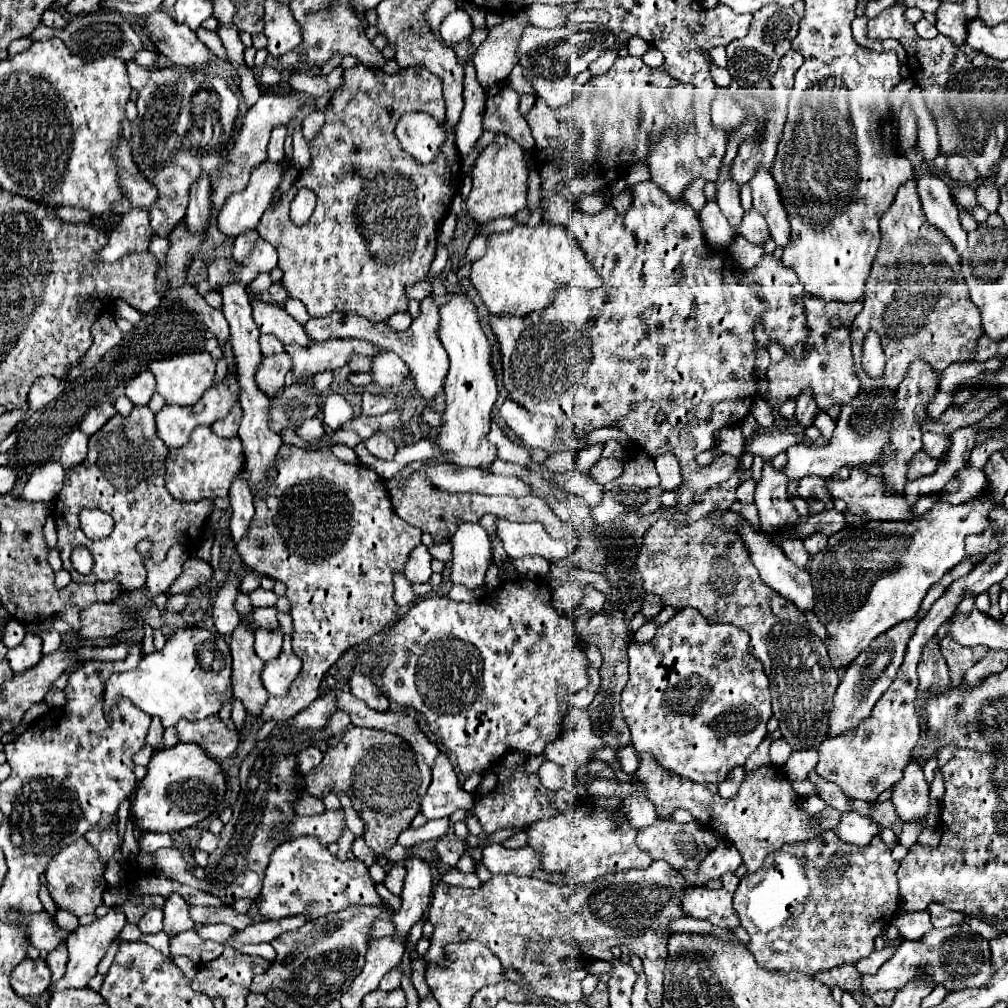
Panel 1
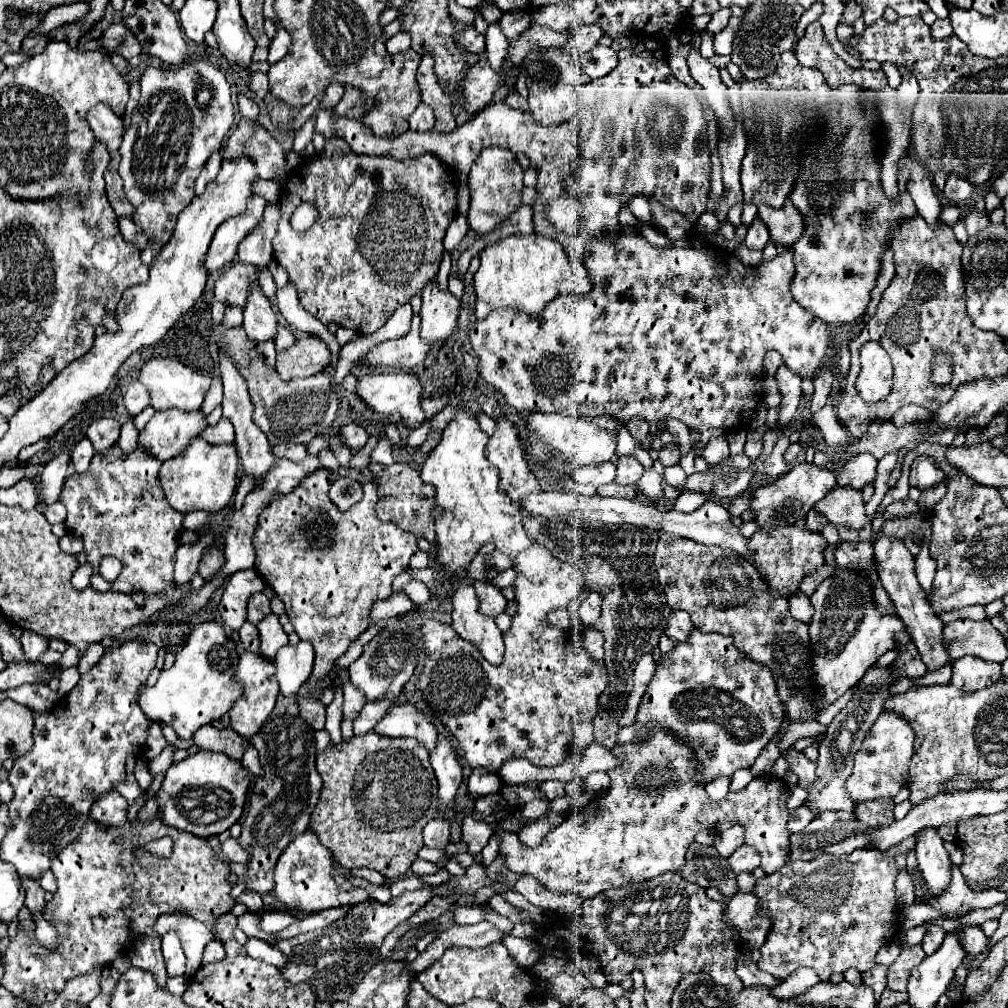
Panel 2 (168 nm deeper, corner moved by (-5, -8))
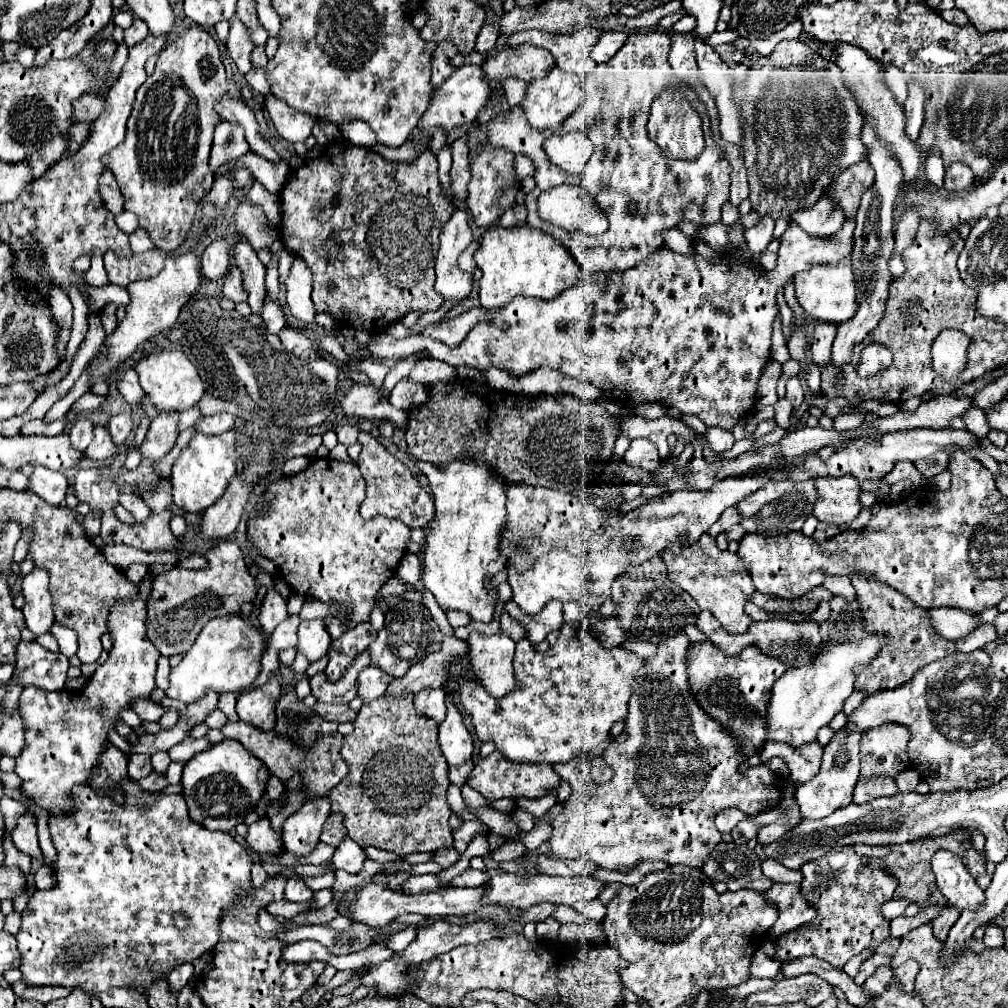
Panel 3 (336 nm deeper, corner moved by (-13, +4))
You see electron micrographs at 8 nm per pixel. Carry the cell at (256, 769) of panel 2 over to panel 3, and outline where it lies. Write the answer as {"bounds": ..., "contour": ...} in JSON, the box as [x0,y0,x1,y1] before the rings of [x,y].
{"bounds":[267,776,283,802],"contour":[[[275,776],[269,778],[269,784],[267,784],[267,796],[269,796],[269,802],[281,802],[281,796],[283,796],[283,784],[281,784],[281,780],[277,780]]]}

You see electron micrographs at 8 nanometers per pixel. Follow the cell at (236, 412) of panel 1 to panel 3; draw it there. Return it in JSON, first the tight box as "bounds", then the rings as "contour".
{"bounds":[195,412,235,434],"contour":[[[221,412],[215,416],[203,416],[195,422],[195,430],[201,434],[221,434],[225,430],[231,430],[235,424],[235,416]]]}

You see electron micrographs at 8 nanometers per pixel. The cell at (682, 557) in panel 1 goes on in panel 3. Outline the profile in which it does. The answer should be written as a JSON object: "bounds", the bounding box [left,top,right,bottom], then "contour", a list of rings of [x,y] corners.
{"bounds":[663,534,753,632],"contour":[[[703,534],[695,544],[685,544],[679,554],[665,552],[663,562],[667,564],[669,578],[689,592],[701,610],[711,610],[727,632],[747,632],[751,618],[745,614],[743,606],[747,602],[747,594],[753,592],[753,584],[749,580],[749,572],[745,572],[743,560],[735,556],[735,552],[721,552],[715,540],[709,538],[709,534]]]}

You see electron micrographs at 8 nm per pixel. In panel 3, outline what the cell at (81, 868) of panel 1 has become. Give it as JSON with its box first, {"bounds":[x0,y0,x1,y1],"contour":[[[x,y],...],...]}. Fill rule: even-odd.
{"bounds":[17,778,253,992],"contour":[[[125,778],[125,784],[121,784],[121,788],[125,788],[125,806],[119,806],[117,802],[109,800],[109,796],[101,796],[101,792],[97,792],[95,788],[85,784],[85,786],[73,788],[73,812],[69,812],[69,816],[49,816],[49,832],[51,832],[53,846],[57,850],[57,862],[53,866],[53,874],[55,874],[57,882],[51,890],[37,890],[31,896],[27,908],[23,910],[21,932],[17,934],[23,980],[31,986],[65,986],[65,988],[79,986],[79,988],[85,988],[87,992],[103,992],[113,986],[147,988],[147,984],[153,984],[153,980],[167,978],[175,966],[179,966],[183,962],[193,962],[195,958],[209,952],[219,940],[219,916],[233,904],[235,890],[249,892],[249,888],[251,888],[249,870],[251,870],[253,858],[249,856],[247,848],[241,846],[227,832],[213,832],[213,830],[207,830],[205,826],[189,820],[187,804],[181,794],[153,796],[151,792],[143,790],[131,778]],[[173,912],[185,912],[185,916],[189,916],[187,936],[173,924]]]}

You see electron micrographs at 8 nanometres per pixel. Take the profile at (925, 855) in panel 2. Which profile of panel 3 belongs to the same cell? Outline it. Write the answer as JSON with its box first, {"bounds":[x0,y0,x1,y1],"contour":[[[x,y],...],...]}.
{"bounds":[933,850,985,910],"contour":[[[939,850],[933,856],[933,872],[937,876],[937,886],[951,906],[957,910],[973,910],[985,902],[985,894],[969,876],[965,864],[951,852]]]}

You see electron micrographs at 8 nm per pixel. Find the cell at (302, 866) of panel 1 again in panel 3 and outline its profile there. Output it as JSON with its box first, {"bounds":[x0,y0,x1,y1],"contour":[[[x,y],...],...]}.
{"bounds":[283,798,331,856],"contour":[[[313,798],[307,800],[289,820],[283,824],[283,842],[287,852],[293,856],[307,856],[319,842],[321,826],[331,814],[329,798]]]}

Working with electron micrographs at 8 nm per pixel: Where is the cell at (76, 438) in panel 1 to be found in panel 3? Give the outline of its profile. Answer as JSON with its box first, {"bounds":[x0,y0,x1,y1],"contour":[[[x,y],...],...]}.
{"bounds":[87,424,117,462],"contour":[[[97,424],[95,426],[95,436],[93,436],[93,442],[89,444],[87,448],[87,458],[91,460],[97,460],[97,462],[109,462],[115,458],[117,454],[117,448],[109,436],[109,430],[105,428],[105,424]]]}

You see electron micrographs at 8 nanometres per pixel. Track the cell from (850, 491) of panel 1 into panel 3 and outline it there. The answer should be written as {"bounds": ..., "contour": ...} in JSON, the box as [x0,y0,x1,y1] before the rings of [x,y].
{"bounds":[813,476,859,524],"contour":[[[853,476],[817,478],[817,500],[813,504],[813,516],[827,524],[851,522],[859,512],[859,484]]]}

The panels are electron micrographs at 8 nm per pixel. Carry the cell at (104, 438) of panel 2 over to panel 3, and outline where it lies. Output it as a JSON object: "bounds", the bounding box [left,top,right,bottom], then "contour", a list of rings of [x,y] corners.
{"bounds":[107,414,135,446],"contour":[[[117,414],[117,416],[113,416],[107,426],[109,426],[109,432],[111,432],[111,438],[113,438],[115,446],[125,444],[127,438],[131,436],[133,428],[135,428],[135,424],[133,424],[133,420],[131,420],[129,414]]]}

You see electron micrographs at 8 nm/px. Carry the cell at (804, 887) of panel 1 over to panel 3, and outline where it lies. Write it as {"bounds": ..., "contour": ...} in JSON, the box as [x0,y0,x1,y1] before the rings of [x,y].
{"bounds":[775,846,897,968],"contour":[[[849,846],[827,852],[821,856],[821,860],[803,864],[801,872],[805,874],[801,882],[801,894],[809,904],[815,906],[817,918],[785,936],[779,936],[775,958],[785,962],[789,958],[815,956],[833,964],[835,968],[843,968],[853,956],[867,948],[875,950],[885,938],[889,938],[889,920],[883,918],[881,906],[893,898],[897,888],[895,876],[877,868],[869,868],[865,856],[855,854]]]}

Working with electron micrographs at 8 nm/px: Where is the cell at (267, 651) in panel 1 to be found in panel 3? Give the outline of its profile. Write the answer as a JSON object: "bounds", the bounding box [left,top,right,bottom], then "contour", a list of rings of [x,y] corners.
{"bounds":[257,586,289,636],"contour":[[[269,586],[267,594],[265,594],[265,600],[259,608],[259,616],[257,616],[263,632],[269,636],[275,630],[275,626],[279,622],[283,622],[287,616],[289,614],[287,614],[287,608],[285,608],[285,600],[277,594],[277,590],[273,586]]]}

